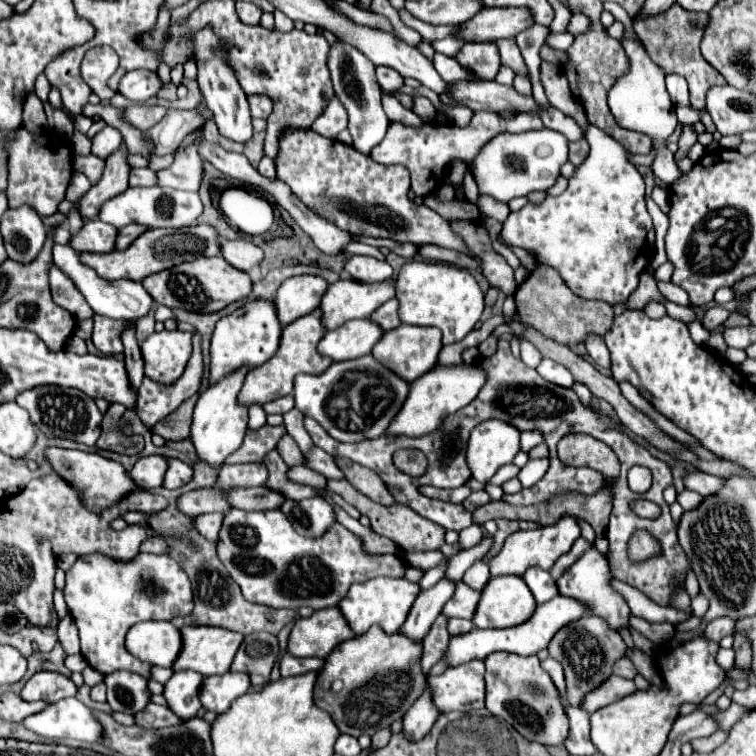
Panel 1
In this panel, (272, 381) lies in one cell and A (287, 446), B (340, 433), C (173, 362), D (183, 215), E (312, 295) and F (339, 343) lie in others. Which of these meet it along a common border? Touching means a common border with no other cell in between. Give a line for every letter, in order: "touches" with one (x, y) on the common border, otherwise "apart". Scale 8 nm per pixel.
A: apart
B: touches (308, 373)
C: apart
D: apart
E: touches (300, 317)
F: touches (319, 352)

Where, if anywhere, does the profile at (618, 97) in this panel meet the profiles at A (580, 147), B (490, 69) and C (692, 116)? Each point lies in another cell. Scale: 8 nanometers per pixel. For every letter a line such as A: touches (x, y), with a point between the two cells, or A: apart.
A: apart
B: apart
C: touches (676, 115)

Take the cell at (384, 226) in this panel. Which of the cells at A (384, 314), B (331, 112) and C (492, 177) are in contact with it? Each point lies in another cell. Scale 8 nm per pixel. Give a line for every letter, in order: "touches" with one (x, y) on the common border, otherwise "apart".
A: apart
B: touches (321, 134)
C: apart

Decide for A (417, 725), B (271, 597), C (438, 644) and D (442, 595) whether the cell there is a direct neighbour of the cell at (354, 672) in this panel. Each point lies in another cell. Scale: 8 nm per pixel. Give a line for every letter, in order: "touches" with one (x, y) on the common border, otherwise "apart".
A: touches (415, 700)
B: apart
C: touches (420, 661)
D: touches (408, 637)

